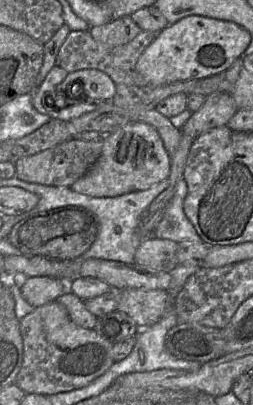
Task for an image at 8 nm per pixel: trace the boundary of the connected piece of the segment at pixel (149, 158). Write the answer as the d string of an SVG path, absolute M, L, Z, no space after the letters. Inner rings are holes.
M132 121L104 135L101 155L88 172L70 188L91 197L118 197L135 191L147 190L167 180L171 170L171 157L154 127L140 121Z

